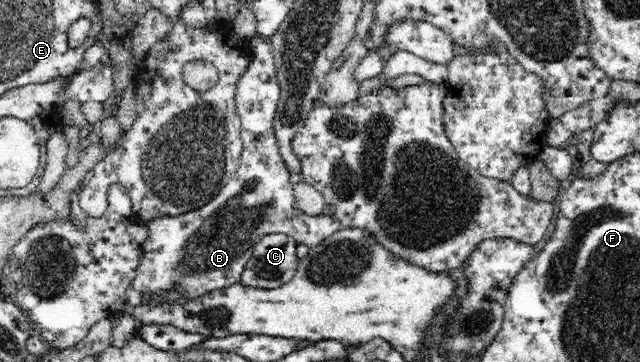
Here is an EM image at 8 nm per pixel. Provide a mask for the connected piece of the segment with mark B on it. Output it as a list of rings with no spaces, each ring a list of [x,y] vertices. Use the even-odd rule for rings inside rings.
[[[257,32],[249,40],[252,59],[246,72],[242,73],[236,83],[235,111],[241,120],[240,135],[243,142],[238,172],[235,172],[235,175],[212,200],[208,201],[208,204],[178,216],[161,216],[143,222],[149,234],[146,240],[139,244],[141,255],[138,272],[135,273],[131,284],[143,296],[145,306],[163,305],[164,299],[154,298],[164,298],[172,292],[178,292],[178,288],[179,292],[183,292],[187,298],[197,299],[207,292],[238,283],[246,262],[252,258],[256,243],[267,234],[288,234],[296,241],[296,244],[314,247],[320,245],[328,236],[343,229],[335,218],[330,218],[330,215],[320,213],[309,217],[298,208],[298,203],[295,202],[294,187],[289,179],[290,172],[279,154],[278,139],[274,134],[273,122],[281,88],[278,79],[275,78],[271,46],[265,42],[265,38]]]

